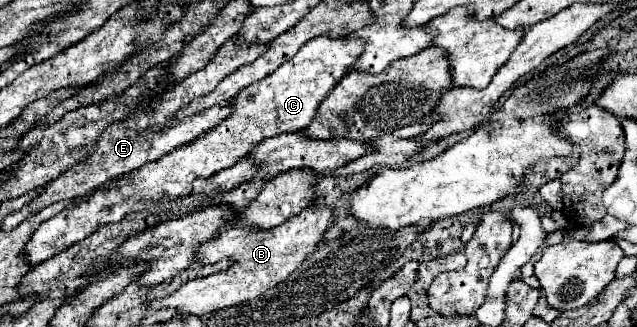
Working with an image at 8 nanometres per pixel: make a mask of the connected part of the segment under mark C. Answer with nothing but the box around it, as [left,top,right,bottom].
[25,36,365,264]

